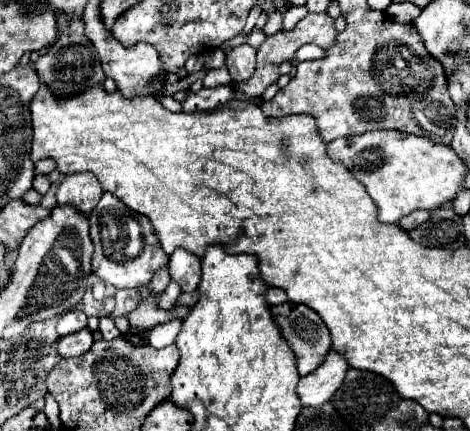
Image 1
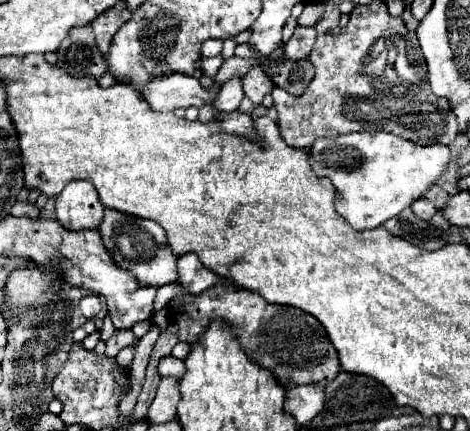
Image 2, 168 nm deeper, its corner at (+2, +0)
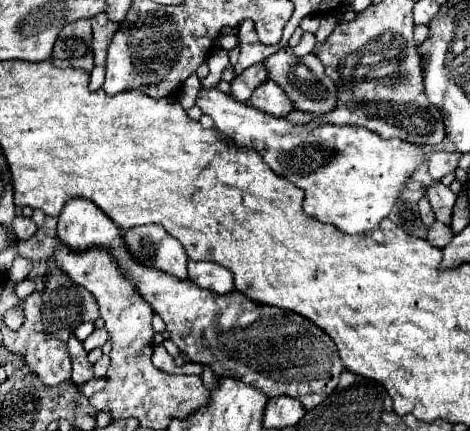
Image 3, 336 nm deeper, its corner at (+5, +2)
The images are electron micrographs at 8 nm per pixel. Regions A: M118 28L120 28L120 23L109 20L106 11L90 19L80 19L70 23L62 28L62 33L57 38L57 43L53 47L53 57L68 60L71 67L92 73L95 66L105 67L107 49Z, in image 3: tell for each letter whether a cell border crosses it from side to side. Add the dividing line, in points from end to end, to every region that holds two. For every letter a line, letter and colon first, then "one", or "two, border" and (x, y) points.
A: two, border (89, 19), (92, 31), (93, 63), (95, 65)

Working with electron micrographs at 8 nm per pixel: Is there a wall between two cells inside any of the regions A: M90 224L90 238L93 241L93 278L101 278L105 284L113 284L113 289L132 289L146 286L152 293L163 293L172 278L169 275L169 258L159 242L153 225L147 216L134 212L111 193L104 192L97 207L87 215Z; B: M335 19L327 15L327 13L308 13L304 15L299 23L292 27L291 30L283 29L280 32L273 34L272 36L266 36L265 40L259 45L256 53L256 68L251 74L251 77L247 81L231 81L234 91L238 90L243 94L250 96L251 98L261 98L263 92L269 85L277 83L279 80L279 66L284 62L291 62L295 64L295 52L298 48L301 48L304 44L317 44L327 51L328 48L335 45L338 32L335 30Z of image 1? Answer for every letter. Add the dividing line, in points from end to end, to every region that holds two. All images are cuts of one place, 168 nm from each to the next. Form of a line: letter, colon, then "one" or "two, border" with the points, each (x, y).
A: two, border (167, 265), (165, 264), (159, 268), (145, 285)
B: one

